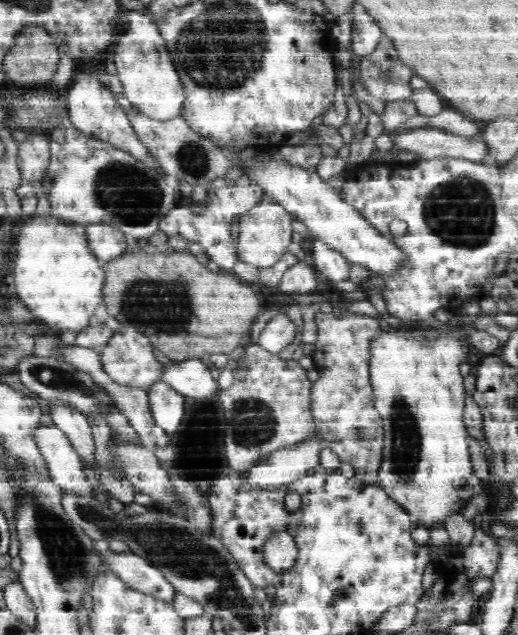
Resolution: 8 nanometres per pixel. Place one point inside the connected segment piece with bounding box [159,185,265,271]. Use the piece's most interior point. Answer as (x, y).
(209, 229)

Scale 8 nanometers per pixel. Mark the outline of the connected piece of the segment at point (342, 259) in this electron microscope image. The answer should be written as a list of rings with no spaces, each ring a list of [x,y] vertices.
[[[316,239],[313,244],[307,245],[309,260],[315,270],[320,270],[332,282],[349,280],[347,258],[325,242]]]

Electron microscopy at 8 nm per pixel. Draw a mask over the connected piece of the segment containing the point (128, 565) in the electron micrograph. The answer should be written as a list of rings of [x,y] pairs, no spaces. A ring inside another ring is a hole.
[[[104,539],[97,542],[96,550],[101,553],[108,571],[114,572],[128,587],[170,602],[178,594],[169,578],[151,561],[130,552],[116,553]]]

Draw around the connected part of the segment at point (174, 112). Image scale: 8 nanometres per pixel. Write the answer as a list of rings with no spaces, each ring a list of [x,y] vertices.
[[[129,11],[125,21],[130,23],[130,30],[119,35],[109,53],[122,82],[123,95],[140,113],[152,119],[167,121],[179,116],[186,94],[178,71],[174,68],[174,61],[166,50],[162,33],[156,26],[156,20],[146,11]]]

